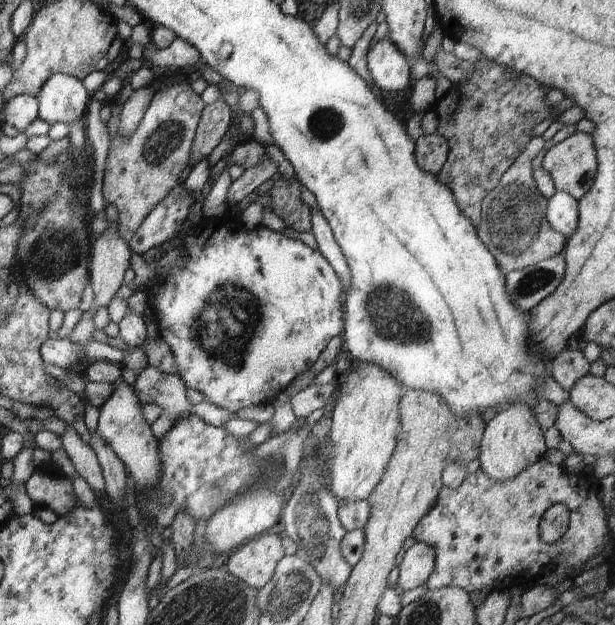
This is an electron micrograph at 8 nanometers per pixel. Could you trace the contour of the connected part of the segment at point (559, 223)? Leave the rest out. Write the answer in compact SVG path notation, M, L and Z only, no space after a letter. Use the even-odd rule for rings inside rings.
M557 191L547 200L547 222L556 232L570 239L577 228L579 213L577 201L566 192Z

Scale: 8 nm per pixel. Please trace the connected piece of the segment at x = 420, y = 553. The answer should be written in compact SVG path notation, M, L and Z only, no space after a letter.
M417 541L400 564L400 577L396 587L401 592L412 591L426 585L435 568L435 553L433 548L424 542Z

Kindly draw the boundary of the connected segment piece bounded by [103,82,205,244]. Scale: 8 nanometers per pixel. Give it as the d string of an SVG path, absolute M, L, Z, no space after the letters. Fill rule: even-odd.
M165 84L153 94L152 101L133 136L120 137L118 134L109 144L103 179L103 194L106 206L111 204L118 209L117 230L119 236L128 244L138 231L142 220L158 205L170 190L185 177L191 164L191 145L201 118L204 102L193 92L190 84Z

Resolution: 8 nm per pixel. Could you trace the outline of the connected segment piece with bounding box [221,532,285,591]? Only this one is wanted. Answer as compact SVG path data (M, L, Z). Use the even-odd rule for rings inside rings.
M263 533L247 541L222 561L230 574L242 580L249 588L260 591L274 576L278 562L285 556L281 536Z

